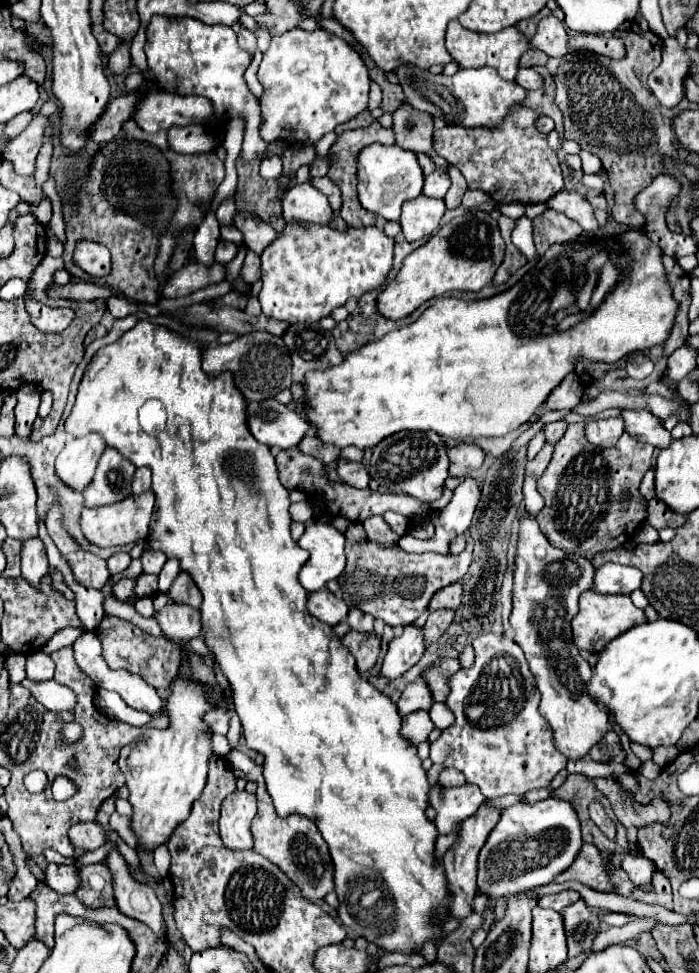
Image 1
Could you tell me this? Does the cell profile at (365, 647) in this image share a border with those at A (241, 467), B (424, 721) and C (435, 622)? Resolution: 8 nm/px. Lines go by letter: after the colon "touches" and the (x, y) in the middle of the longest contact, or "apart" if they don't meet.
A: touches (353, 657)
B: apart
C: apart

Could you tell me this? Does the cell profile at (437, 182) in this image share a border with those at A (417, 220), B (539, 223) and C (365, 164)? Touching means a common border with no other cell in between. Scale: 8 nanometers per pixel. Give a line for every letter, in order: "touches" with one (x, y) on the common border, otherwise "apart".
A: touches (431, 196)
B: apart
C: touches (422, 184)

